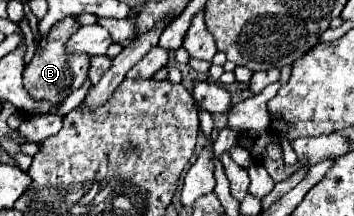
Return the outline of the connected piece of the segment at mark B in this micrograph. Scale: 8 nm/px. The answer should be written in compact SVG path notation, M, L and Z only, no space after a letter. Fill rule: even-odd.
M66 16L58 24L54 24L48 34L48 42L42 50L34 52L34 58L24 66L24 88L34 100L48 100L52 106L60 106L60 102L82 86L88 78L90 56L88 54L66 54L65 43L80 28L76 16Z

